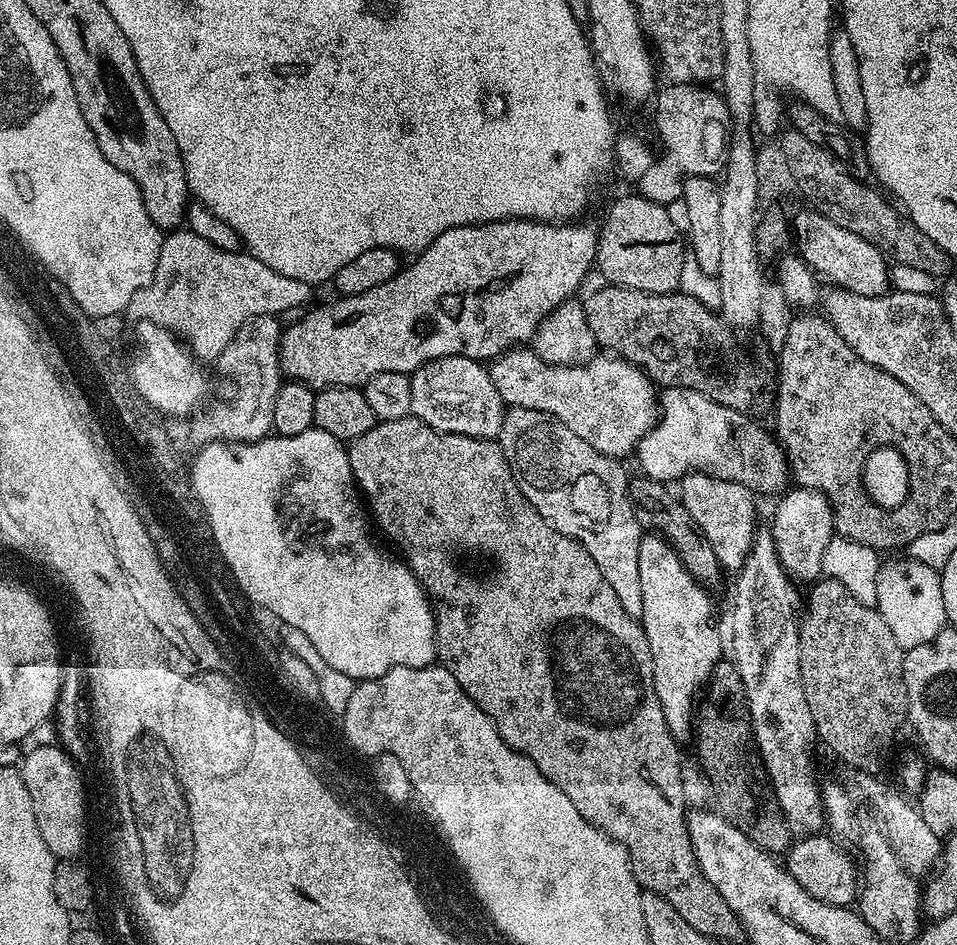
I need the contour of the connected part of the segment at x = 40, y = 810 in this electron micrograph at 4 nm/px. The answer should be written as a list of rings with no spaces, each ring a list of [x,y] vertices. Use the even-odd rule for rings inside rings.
[[[56,744],[42,746],[38,750],[27,753],[19,765],[18,771],[26,791],[30,794],[30,802],[34,806],[34,818],[38,822],[38,834],[42,834],[42,842],[46,842],[57,858],[78,856],[82,850],[83,834],[80,832],[80,818],[84,814],[80,807],[84,801],[86,789],[84,778],[75,761]]]

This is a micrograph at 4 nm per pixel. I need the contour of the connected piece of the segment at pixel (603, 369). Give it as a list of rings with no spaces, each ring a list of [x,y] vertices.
[[[509,350],[495,361],[494,386],[499,395],[504,392],[501,400],[505,405],[511,400],[516,400],[514,408],[536,404],[536,410],[558,418],[578,438],[607,456],[624,458],[627,452],[635,453],[636,443],[654,423],[654,405],[658,400],[657,385],[641,368],[608,354],[597,354],[586,364],[567,368],[542,362],[531,350],[520,351]]]

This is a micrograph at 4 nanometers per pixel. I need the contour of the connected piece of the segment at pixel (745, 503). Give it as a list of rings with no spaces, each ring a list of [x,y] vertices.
[[[690,472],[679,481],[678,499],[689,512],[693,525],[714,550],[714,558],[721,569],[739,570],[758,535],[756,504],[753,493],[743,484],[732,484],[706,472]]]

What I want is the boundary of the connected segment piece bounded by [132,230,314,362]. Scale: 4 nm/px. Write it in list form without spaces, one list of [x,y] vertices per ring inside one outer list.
[[[172,230],[164,236],[154,278],[142,293],[134,294],[132,310],[139,321],[148,321],[175,332],[190,346],[190,351],[197,360],[216,362],[219,361],[222,350],[230,346],[234,334],[238,334],[247,320],[253,320],[255,316],[279,317],[280,312],[288,312],[291,308],[303,309],[309,303],[307,300],[311,298],[312,292],[313,285],[298,282],[298,278],[286,278],[286,274],[270,270],[270,266],[263,264],[247,250],[227,252],[192,231]]]

